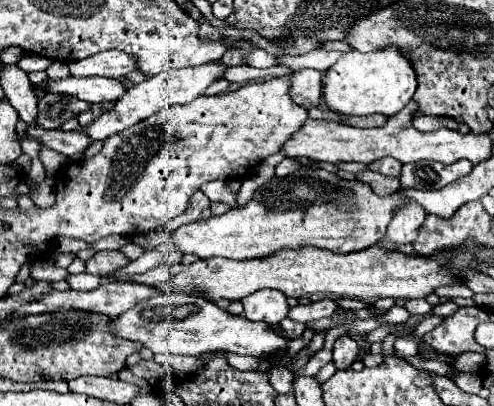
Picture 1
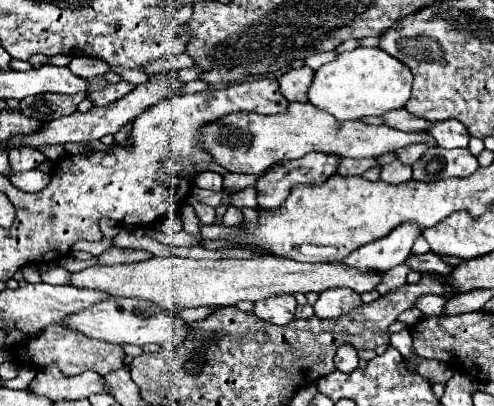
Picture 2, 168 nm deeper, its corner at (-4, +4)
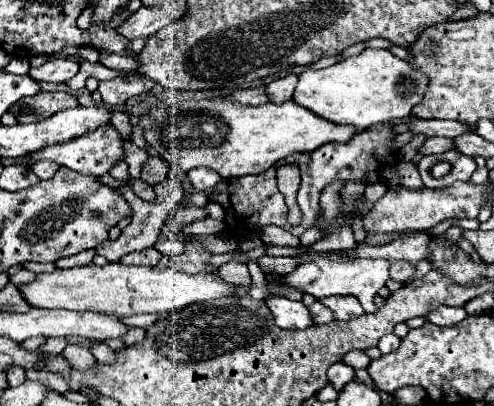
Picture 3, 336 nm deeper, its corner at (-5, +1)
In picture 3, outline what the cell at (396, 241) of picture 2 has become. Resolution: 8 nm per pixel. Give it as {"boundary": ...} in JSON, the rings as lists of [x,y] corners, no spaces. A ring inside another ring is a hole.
{"boundary":[[[317,256],[315,260],[305,262],[299,268],[295,268],[291,274],[285,276],[285,280],[289,280],[289,286],[293,286],[295,290],[303,294],[311,294],[317,300],[327,298],[327,296],[351,294],[361,302],[365,312],[375,312],[377,306],[373,304],[373,298],[379,292],[379,288],[383,288],[385,282],[389,280],[389,262],[367,260],[367,258],[355,258],[353,262],[343,262],[333,256]]]}

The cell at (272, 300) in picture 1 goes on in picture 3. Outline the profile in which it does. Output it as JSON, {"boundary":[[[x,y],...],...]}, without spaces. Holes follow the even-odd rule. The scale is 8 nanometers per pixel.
{"boundary":[[[269,296],[267,306],[275,316],[275,324],[287,330],[305,330],[313,324],[313,318],[303,302],[293,302],[283,296]]]}

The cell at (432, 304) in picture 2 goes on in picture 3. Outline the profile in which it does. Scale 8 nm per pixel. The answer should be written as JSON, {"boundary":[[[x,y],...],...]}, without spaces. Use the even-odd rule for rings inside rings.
{"boundary":[[[439,306],[437,310],[427,314],[427,320],[437,326],[451,326],[459,324],[463,318],[467,318],[465,308],[451,308],[451,306]]]}

